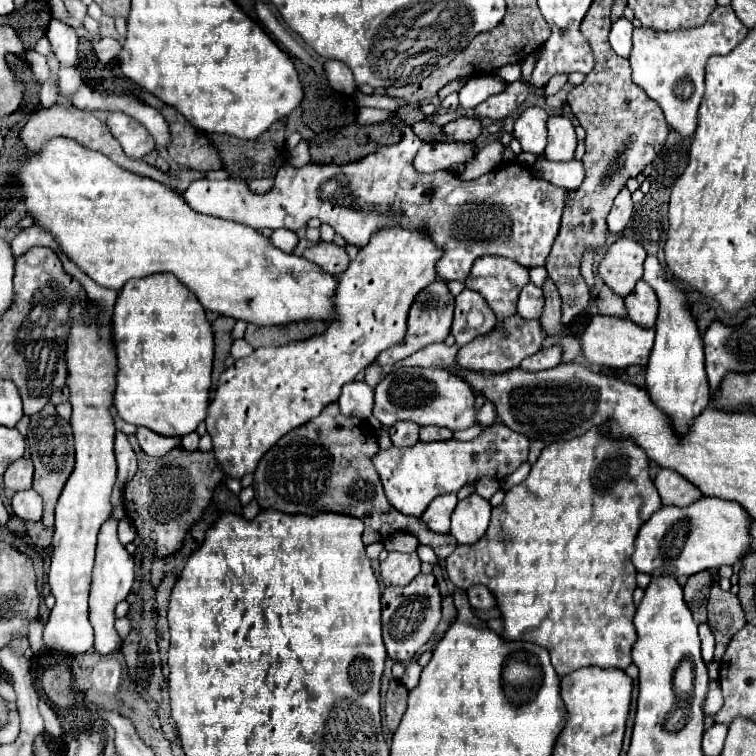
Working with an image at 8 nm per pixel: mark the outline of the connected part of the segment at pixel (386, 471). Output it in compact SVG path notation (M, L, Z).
M496 422L494 426L480 432L470 442L418 442L410 448L390 446L380 450L372 464L380 474L388 502L406 516L422 516L428 504L446 492L458 492L462 486L472 484L480 478L504 480L528 458L528 438Z

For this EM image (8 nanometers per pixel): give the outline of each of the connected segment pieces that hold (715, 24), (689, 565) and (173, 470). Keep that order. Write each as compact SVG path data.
M716 6L710 20L696 28L658 32L652 28L634 28L634 46L630 66L634 82L662 108L670 128L682 136L692 136L698 124L698 108L704 96L704 66L714 54L732 52L746 36L748 28L738 20L730 6Z
M700 498L690 506L662 506L648 522L642 524L632 564L638 572L650 576L692 576L702 570L714 570L724 564L734 564L748 552L750 516L738 502L726 502L720 498Z
M134 434L128 436L128 440L138 456L138 472L124 486L126 514L134 522L140 538L152 538L156 542L158 558L172 556L182 548L186 532L204 518L214 488L224 478L224 472L214 462L212 452L188 452L182 446L176 446L166 456L152 458L142 452Z

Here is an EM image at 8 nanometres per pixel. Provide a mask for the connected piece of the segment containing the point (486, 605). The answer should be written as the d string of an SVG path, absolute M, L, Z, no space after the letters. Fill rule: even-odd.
M484 584L470 586L468 588L468 600L470 600L472 608L476 608L476 610L490 610L496 606L494 594Z

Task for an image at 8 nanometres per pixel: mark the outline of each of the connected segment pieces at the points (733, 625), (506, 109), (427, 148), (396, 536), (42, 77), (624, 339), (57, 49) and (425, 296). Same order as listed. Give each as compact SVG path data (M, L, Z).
M718 580L712 582L712 592L708 598L708 626L716 636L716 660L726 652L732 636L746 624L740 600L732 592L724 592Z
M510 84L506 92L502 92L498 96L490 96L482 104L478 104L476 114L482 118L490 118L490 120L500 122L506 116L510 116L526 100L528 94L544 96L544 90L528 90L526 84Z
M426 142L414 156L414 170L430 174L436 170L446 170L460 162L470 162L474 158L474 148L470 144L448 144L448 142Z
M408 530L395 532L390 538L386 538L382 544L386 550L398 550L398 552L416 552L416 548L420 546L418 539Z
M28 52L26 60L28 60L30 70L34 72L34 78L38 80L38 84L44 84L48 78L52 78L50 76L50 66L48 66L48 62L46 62L44 56L40 56L38 52Z
M592 316L588 328L584 330L582 350L586 356L586 364L598 364L606 368L628 368L628 366L646 366L650 358L650 348L654 346L654 328L642 328L634 324L630 318L614 318L614 316Z
M54 20L46 28L46 38L52 44L52 50L54 50L56 58L62 64L76 66L76 60L78 60L78 36L76 36L76 30L72 26L68 26L66 22Z
M436 280L432 282L428 288L424 288L412 308L410 308L410 316L408 316L408 332L406 332L406 338L396 344L394 348L388 348L386 352L382 352L378 356L378 364L384 368L384 372L390 372L392 370L392 364L418 352L420 348L428 346L428 344L434 344L434 342L444 342L444 338L450 334L450 326L452 326L452 314L454 314L454 296L450 294L448 290L448 282L446 280Z

